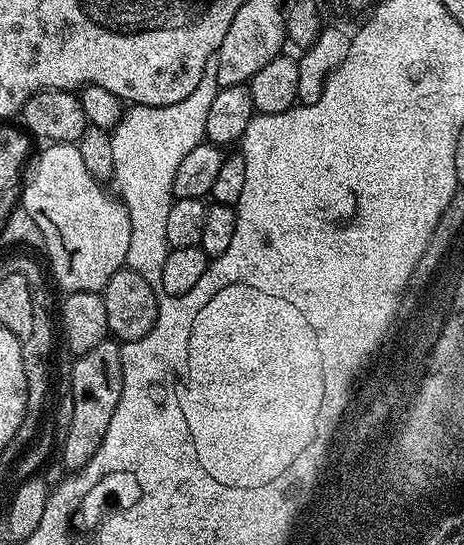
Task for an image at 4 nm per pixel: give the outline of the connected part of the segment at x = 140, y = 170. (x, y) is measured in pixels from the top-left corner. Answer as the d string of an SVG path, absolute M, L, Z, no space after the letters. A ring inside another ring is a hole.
M211 64L203 72L203 80L195 87L195 92L178 104L151 106L139 105L128 107L119 119L111 134L113 148L113 181L115 180L120 196L130 216L131 230L137 230L141 222L145 222L145 230L137 230L137 234L145 234L145 250L133 250L133 241L127 250L126 267L138 272L152 291L158 296L165 294L163 288L163 267L171 249L167 240L168 213L173 207L173 184L175 174L173 162L145 162L145 150L169 150L169 154L177 154L177 162L182 162L200 142L205 141L205 125L207 112L211 108L211 100L215 100L219 87L217 84L217 67ZM145 174L157 174L157 178L145 178ZM161 218L161 222L157 222Z

